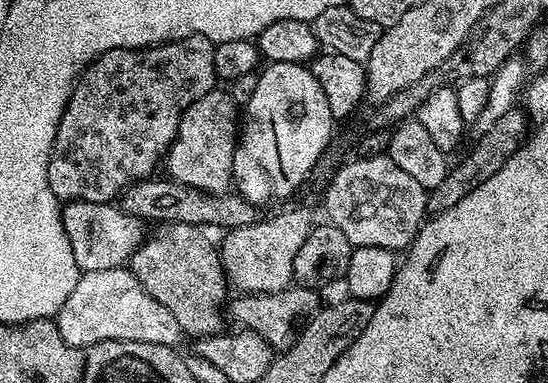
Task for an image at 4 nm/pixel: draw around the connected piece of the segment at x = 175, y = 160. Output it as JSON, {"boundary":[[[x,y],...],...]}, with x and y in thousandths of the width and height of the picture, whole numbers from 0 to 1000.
{"boundary":[[[392,232],[372,243],[365,264],[332,298],[321,358],[299,418],[299,446],[312,470],[350,486],[381,509],[411,501],[427,465],[423,420],[438,339],[438,279],[418,235]]]}

